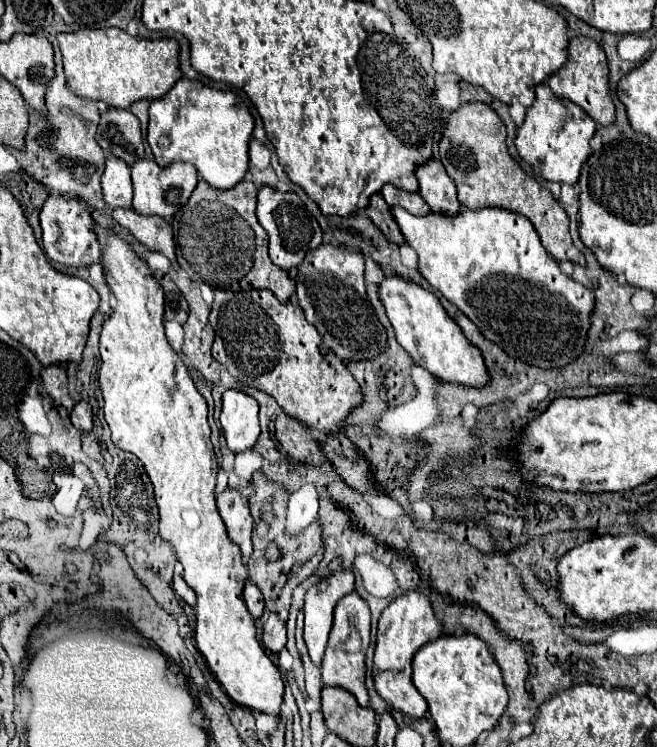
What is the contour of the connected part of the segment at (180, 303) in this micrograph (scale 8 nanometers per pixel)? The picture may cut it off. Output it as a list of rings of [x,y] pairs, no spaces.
[[[170,291],[164,297],[164,319],[174,319],[180,325],[186,323],[188,319],[188,303],[180,291]]]

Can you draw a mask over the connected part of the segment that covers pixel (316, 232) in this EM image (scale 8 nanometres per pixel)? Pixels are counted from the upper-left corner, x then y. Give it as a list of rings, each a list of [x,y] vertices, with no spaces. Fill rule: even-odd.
[[[266,185],[260,187],[256,215],[260,225],[270,235],[270,259],[282,269],[296,269],[308,251],[322,245],[322,229],[318,221],[294,193],[280,193]]]

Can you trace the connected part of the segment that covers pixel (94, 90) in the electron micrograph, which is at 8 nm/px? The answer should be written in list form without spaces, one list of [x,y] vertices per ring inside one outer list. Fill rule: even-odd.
[[[82,29],[60,33],[58,43],[64,55],[64,71],[68,87],[84,99],[104,101],[112,107],[128,109],[140,99],[160,99],[182,77],[176,39],[136,39],[124,29]]]

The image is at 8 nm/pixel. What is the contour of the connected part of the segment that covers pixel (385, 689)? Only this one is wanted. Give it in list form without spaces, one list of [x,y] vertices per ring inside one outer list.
[[[408,591],[394,599],[382,613],[378,621],[378,635],[376,635],[376,651],[374,651],[374,685],[378,693],[386,699],[392,709],[410,715],[412,719],[420,719],[426,715],[428,705],[424,697],[412,683],[412,657],[414,653],[442,635],[442,621],[436,619],[430,599],[418,591]]]

